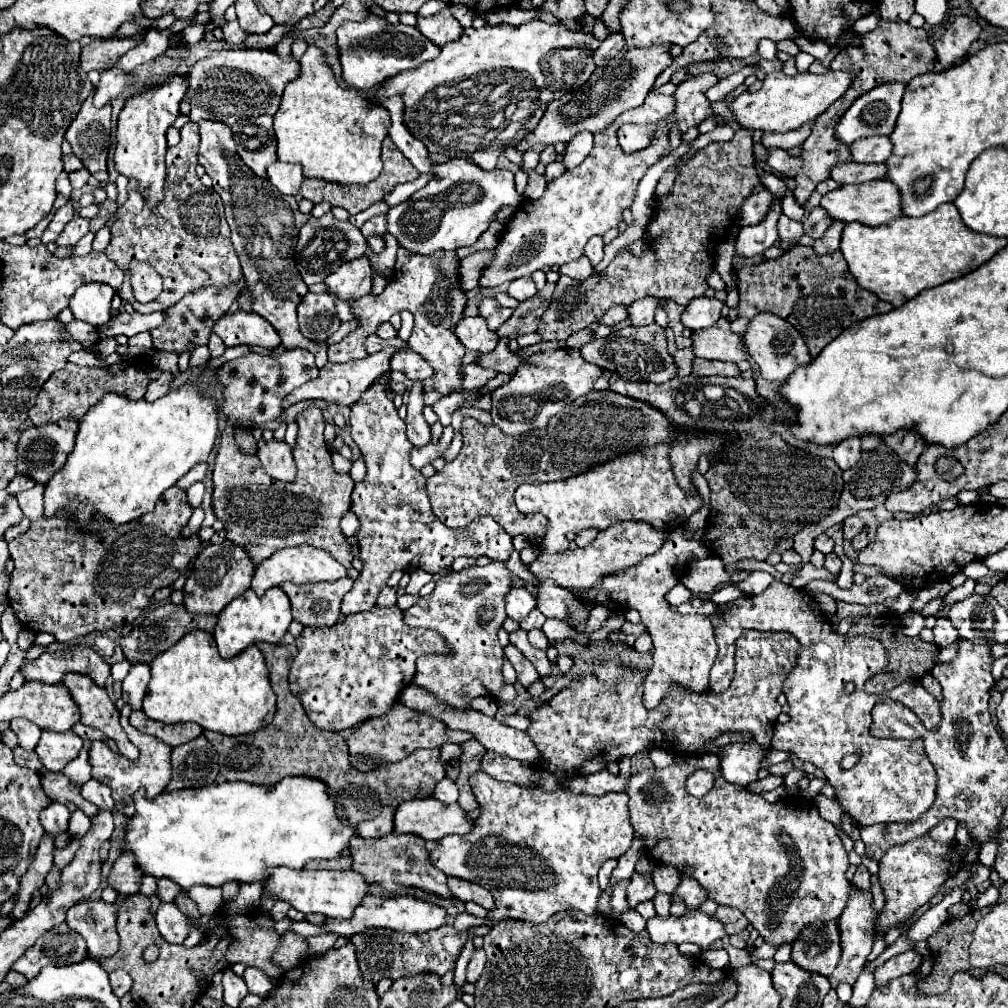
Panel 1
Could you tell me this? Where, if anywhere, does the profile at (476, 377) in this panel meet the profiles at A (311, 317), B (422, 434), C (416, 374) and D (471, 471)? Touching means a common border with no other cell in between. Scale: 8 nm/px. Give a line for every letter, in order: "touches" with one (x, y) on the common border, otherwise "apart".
A: apart
B: apart
C: apart
D: apart

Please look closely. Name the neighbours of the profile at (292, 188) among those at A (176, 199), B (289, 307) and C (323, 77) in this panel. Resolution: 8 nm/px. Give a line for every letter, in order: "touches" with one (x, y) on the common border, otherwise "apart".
A: apart
B: touches (277, 189)
C: touches (294, 163)

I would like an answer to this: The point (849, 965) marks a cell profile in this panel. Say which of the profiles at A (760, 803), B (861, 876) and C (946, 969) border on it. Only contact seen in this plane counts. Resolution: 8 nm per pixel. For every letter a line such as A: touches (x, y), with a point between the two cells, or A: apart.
A: touches (846, 904)
B: touches (858, 888)
C: apart

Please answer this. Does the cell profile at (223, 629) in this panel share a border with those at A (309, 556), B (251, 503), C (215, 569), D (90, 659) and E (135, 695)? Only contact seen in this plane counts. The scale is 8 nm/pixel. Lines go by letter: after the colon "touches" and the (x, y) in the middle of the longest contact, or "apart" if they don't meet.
A: touches (264, 592)
B: apart
C: touches (233, 599)
D: apart
E: apart

